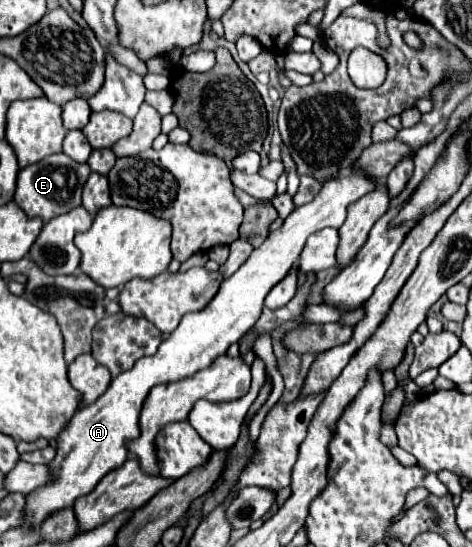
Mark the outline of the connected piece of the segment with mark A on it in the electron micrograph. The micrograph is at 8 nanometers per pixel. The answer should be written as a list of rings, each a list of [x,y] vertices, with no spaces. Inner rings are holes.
[[[360,167],[352,169],[348,175],[344,173],[338,175],[338,179],[328,181],[320,189],[316,199],[302,207],[296,207],[284,219],[280,229],[268,233],[266,241],[252,251],[246,263],[232,277],[222,281],[218,293],[202,311],[184,315],[176,331],[160,343],[154,355],[138,359],[132,369],[112,379],[102,397],[98,397],[92,405],[78,409],[58,437],[56,457],[50,463],[50,473],[54,473],[54,481],[28,495],[26,517],[22,525],[40,527],[50,513],[62,507],[72,507],[78,497],[90,493],[96,487],[102,475],[124,463],[128,459],[126,441],[132,441],[140,435],[138,419],[148,391],[154,385],[190,377],[196,371],[208,367],[218,355],[224,355],[228,347],[236,343],[258,321],[264,307],[264,297],[292,271],[294,263],[298,263],[306,239],[324,227],[340,229],[346,219],[346,207],[374,189],[376,181]]]

